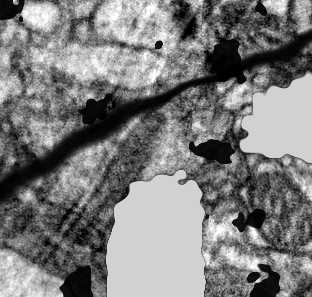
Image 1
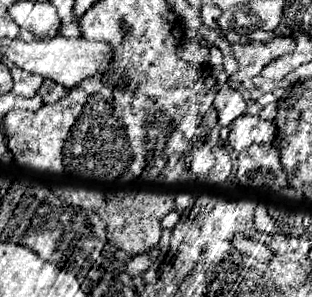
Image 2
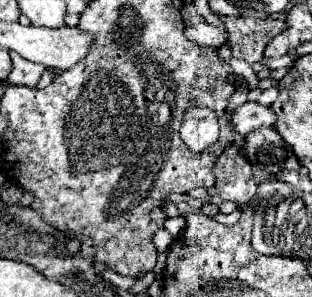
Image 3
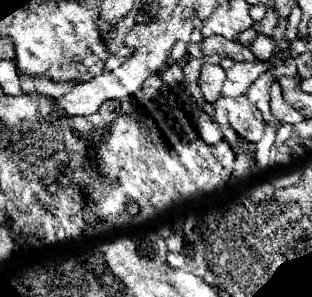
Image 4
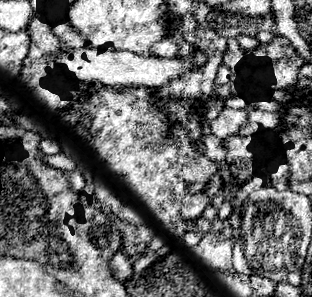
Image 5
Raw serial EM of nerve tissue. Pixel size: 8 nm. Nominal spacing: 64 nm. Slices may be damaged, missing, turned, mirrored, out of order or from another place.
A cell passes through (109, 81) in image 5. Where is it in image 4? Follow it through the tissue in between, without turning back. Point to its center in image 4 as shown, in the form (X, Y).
(86, 98)

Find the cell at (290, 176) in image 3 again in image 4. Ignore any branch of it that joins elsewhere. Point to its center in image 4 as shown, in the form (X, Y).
(283, 111)

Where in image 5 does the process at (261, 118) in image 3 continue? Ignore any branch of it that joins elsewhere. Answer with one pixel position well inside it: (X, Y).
(229, 122)

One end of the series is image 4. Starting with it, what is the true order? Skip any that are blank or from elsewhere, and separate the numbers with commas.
4, 5, 1, 2, 3

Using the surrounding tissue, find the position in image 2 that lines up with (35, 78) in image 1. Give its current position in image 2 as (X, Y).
(23, 75)

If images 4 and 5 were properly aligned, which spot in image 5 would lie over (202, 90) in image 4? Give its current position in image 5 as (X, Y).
(214, 123)

